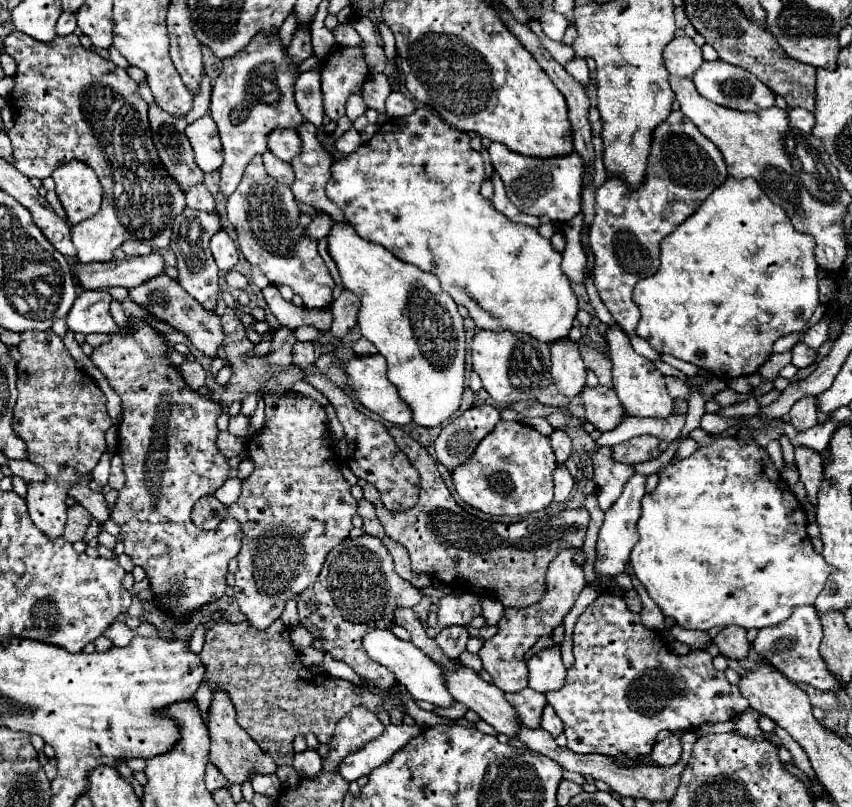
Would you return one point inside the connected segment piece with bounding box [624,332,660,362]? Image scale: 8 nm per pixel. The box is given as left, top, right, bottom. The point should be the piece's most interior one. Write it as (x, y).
(640, 345)

